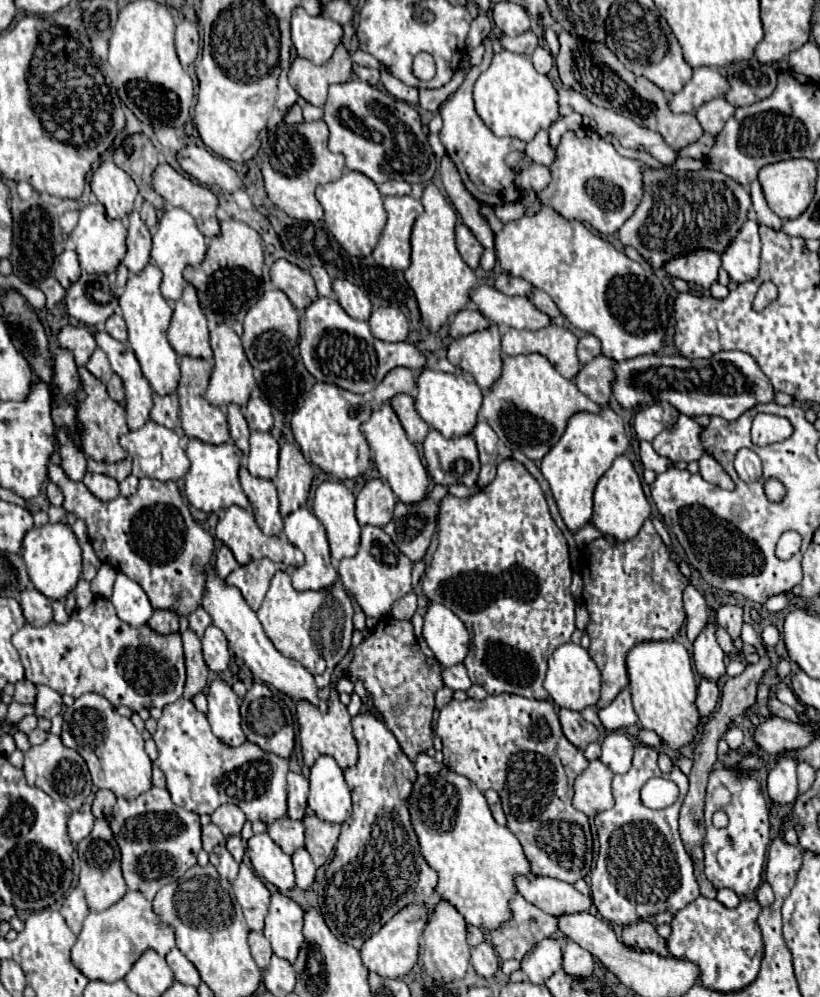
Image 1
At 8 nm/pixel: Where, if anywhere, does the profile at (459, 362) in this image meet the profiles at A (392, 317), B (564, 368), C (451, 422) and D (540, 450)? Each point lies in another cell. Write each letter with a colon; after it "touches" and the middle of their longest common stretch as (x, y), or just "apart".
A: apart
B: touches (500, 345)
C: touches (473, 380)
D: touches (498, 377)

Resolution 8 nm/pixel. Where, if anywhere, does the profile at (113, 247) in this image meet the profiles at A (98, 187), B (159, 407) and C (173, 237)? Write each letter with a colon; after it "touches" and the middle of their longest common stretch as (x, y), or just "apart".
A: touches (107, 215)
B: apart
C: apart

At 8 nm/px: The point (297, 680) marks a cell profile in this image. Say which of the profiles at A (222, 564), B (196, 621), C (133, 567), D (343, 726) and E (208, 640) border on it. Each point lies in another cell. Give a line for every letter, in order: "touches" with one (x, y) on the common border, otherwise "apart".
A: touches (216, 574)
B: touches (208, 613)
C: touches (204, 586)
D: touches (314, 705)
E: touches (225, 638)

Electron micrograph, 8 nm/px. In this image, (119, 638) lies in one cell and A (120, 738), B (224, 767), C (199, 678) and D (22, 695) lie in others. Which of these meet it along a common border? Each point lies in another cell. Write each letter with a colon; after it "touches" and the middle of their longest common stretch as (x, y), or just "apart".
A: touches (100, 695)
B: touches (172, 702)
C: touches (184, 665)
D: touches (30, 682)

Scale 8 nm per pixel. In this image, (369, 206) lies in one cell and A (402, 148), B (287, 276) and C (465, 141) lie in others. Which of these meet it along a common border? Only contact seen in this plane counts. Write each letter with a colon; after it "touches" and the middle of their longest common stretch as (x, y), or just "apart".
A: touches (364, 175)
B: apart
C: apart

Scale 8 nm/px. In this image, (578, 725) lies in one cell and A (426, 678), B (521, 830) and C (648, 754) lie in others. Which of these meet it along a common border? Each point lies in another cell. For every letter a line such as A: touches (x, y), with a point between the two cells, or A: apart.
A: apart
B: touches (560, 724)
C: apart

